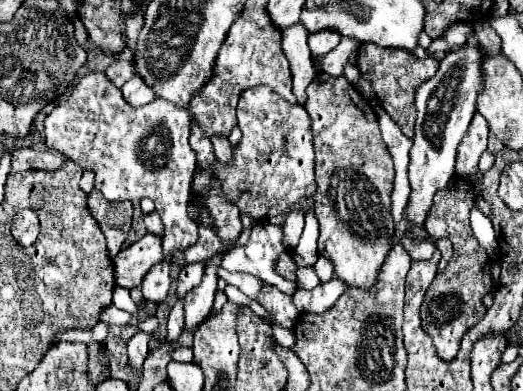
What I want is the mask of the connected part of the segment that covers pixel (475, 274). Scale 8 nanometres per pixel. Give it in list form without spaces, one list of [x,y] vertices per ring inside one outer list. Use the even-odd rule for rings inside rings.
[[[454,177],[438,195],[434,195],[434,207],[426,219],[426,229],[430,237],[446,237],[452,241],[454,255],[448,261],[446,269],[436,273],[432,285],[428,287],[422,303],[422,329],[432,337],[436,353],[444,361],[452,361],[458,353],[458,343],[462,341],[464,333],[472,329],[486,313],[482,305],[482,297],[490,293],[490,257],[484,247],[476,241],[468,213],[474,207],[474,193],[472,187]]]

